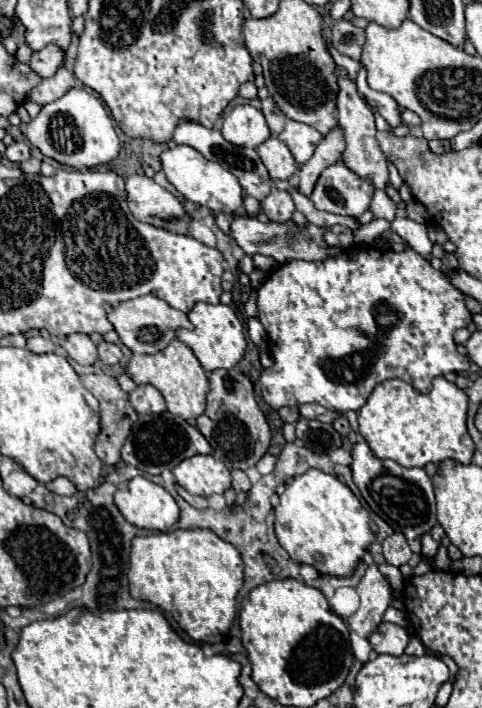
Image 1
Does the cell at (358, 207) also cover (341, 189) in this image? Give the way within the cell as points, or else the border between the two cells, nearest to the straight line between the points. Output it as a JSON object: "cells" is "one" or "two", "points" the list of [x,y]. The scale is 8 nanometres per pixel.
{"cells":"one","points":[[352,197]]}

